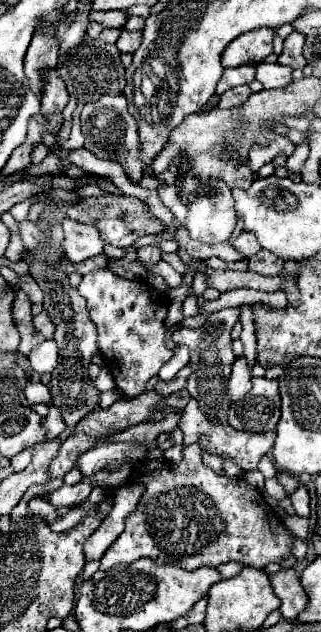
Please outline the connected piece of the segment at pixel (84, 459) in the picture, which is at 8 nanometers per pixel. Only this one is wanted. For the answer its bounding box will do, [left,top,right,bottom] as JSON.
[76,442,146,478]

